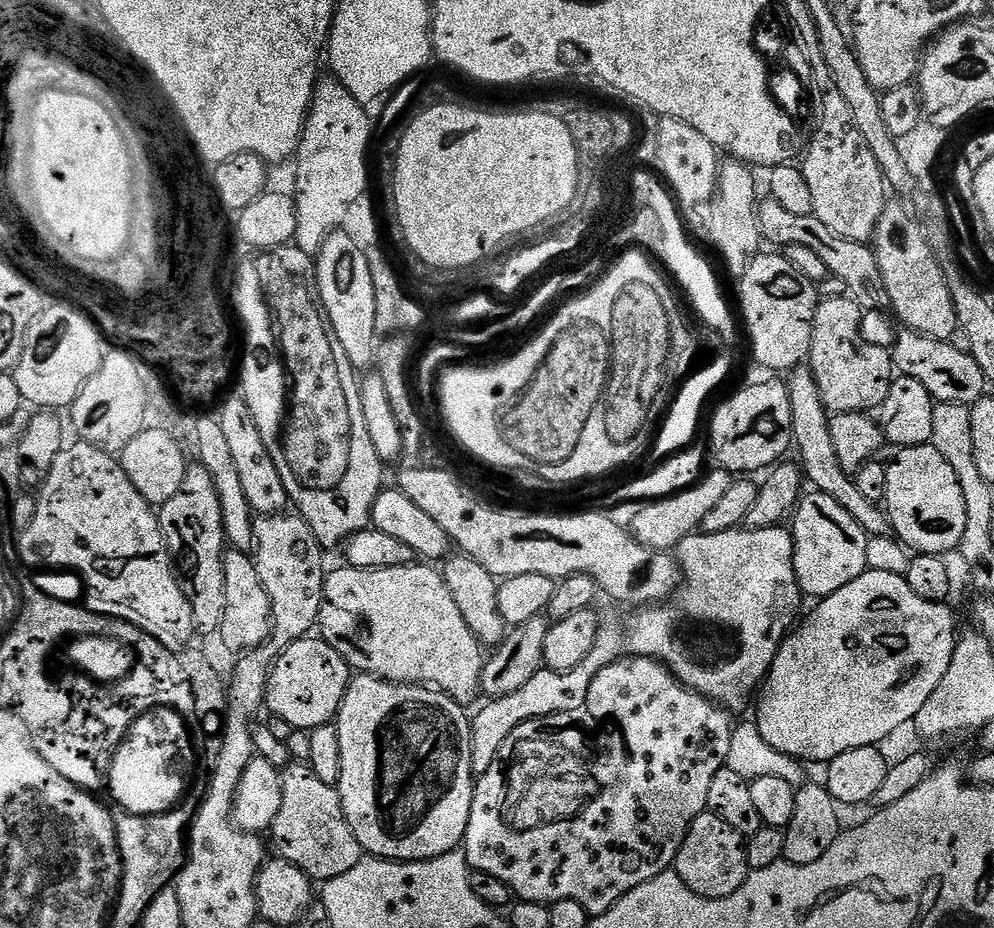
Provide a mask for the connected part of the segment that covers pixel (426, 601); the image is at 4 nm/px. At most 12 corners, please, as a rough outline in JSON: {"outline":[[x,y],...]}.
{"outline":[[435,567],[331,569],[318,632],[357,673],[481,695]]}

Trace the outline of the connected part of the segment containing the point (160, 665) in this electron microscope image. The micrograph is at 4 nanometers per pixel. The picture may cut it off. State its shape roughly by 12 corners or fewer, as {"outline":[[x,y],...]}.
{"outline":[[146,638],[114,683],[112,720],[124,728],[167,706],[195,721],[181,657]]}

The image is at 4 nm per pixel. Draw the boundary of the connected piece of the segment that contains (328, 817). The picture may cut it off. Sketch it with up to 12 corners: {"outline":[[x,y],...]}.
{"outline":[[307,763],[282,772],[270,837],[316,882],[362,849],[333,785]]}

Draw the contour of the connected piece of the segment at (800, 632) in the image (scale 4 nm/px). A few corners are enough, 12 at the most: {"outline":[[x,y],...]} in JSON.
{"outline":[[878,569],[780,644],[754,723],[824,766],[911,725],[947,603]]}

